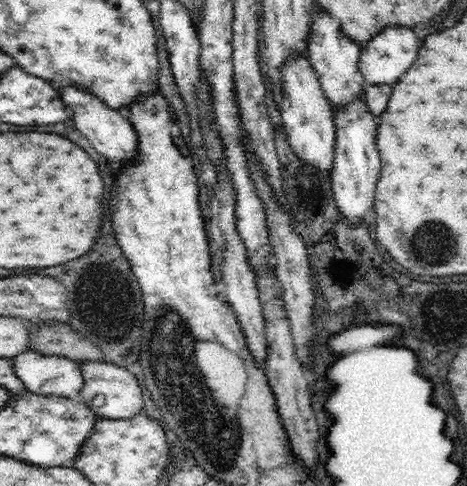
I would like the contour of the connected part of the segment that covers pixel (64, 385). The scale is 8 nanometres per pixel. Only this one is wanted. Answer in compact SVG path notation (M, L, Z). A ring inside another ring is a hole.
M36 350L20 352L12 361L14 372L26 384L26 390L44 396L81 399L84 381L77 361L49 356Z

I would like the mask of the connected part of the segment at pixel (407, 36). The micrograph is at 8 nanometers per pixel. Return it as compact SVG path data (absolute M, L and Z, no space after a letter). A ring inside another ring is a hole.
M390 24L361 50L360 73L365 84L396 84L398 78L414 64L418 40L410 28Z

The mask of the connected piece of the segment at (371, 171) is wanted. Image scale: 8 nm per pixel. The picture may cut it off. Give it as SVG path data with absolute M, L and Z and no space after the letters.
M358 95L346 108L338 110L335 117L336 140L334 162L330 170L334 201L340 214L355 227L368 214L368 208L374 202L374 188L380 176L380 154L376 148L376 124L369 112L363 95Z

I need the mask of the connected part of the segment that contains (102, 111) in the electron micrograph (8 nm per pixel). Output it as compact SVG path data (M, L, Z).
M64 86L60 90L62 102L74 110L74 122L76 128L92 142L92 146L108 160L114 160L118 164L128 164L138 154L138 137L132 123L124 118L119 111L110 109L92 92L78 88L77 86Z

